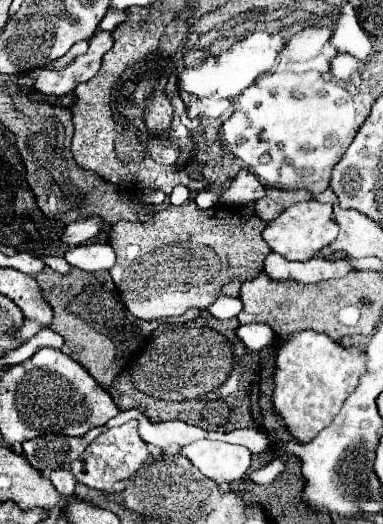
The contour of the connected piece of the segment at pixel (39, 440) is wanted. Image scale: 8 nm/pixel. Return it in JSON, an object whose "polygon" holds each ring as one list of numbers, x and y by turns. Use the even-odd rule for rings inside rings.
{"polygon":[[134,409,130,411,122,411,120,415,116,415,108,425,98,427,88,431,84,437,66,437,66,435,42,435,30,441,22,443,24,449,24,457,38,469,42,471,42,475,50,475,54,469,68,469,70,463,74,459,80,457,80,453,102,433,108,431,114,425,120,425,124,421,132,421,138,419,138,413]]}

